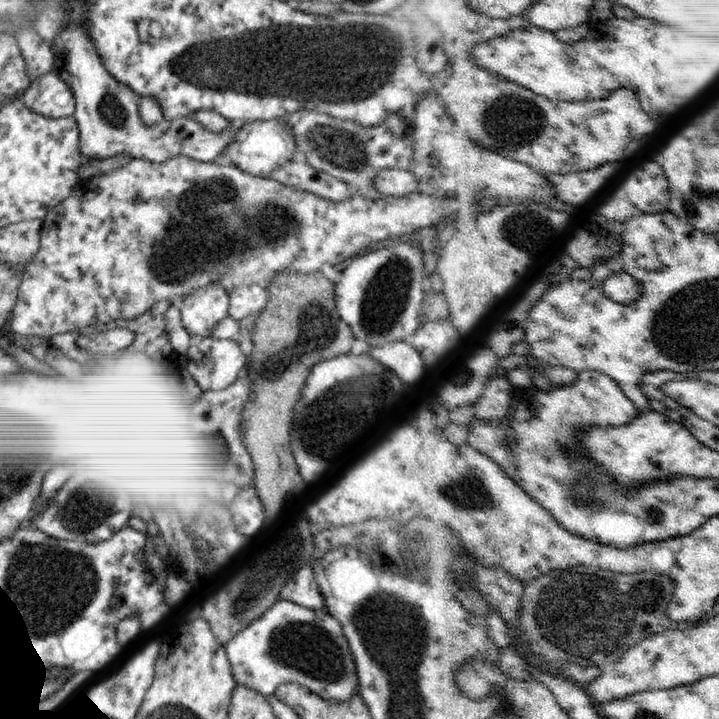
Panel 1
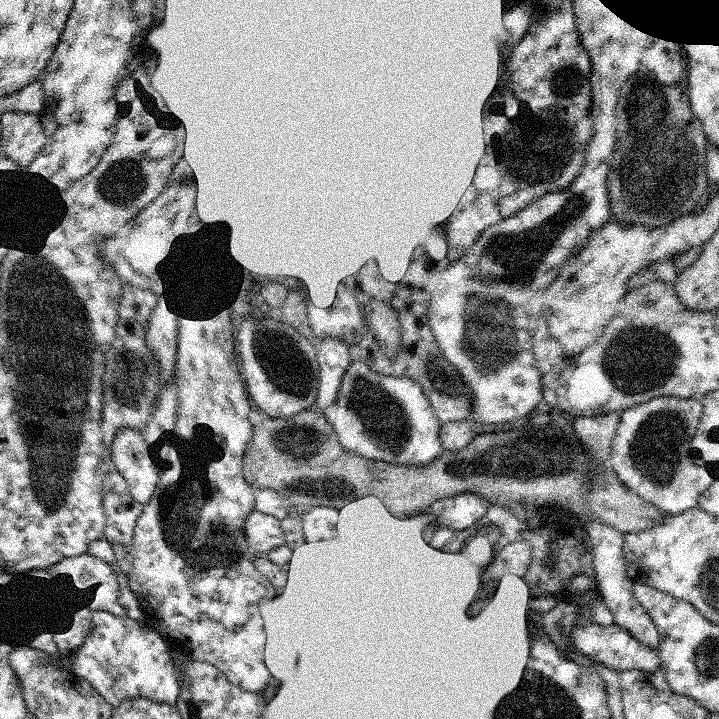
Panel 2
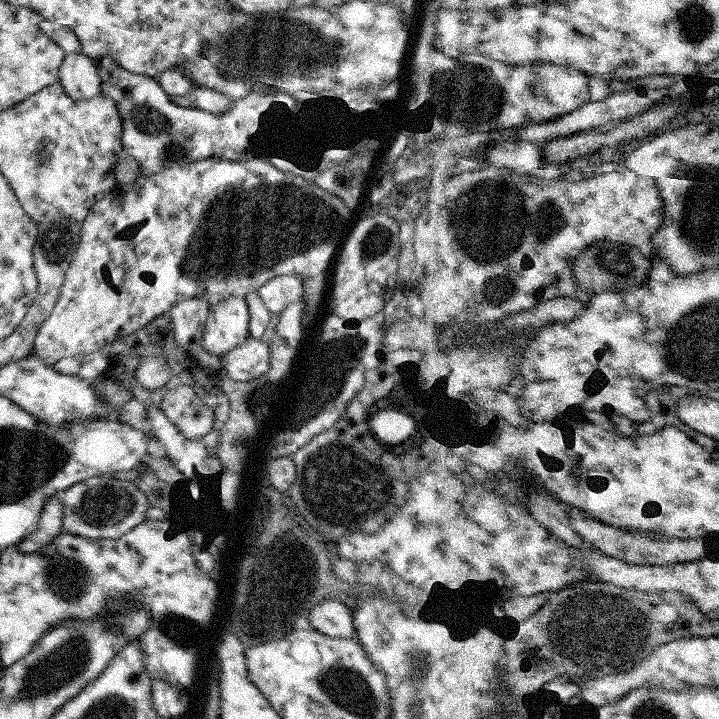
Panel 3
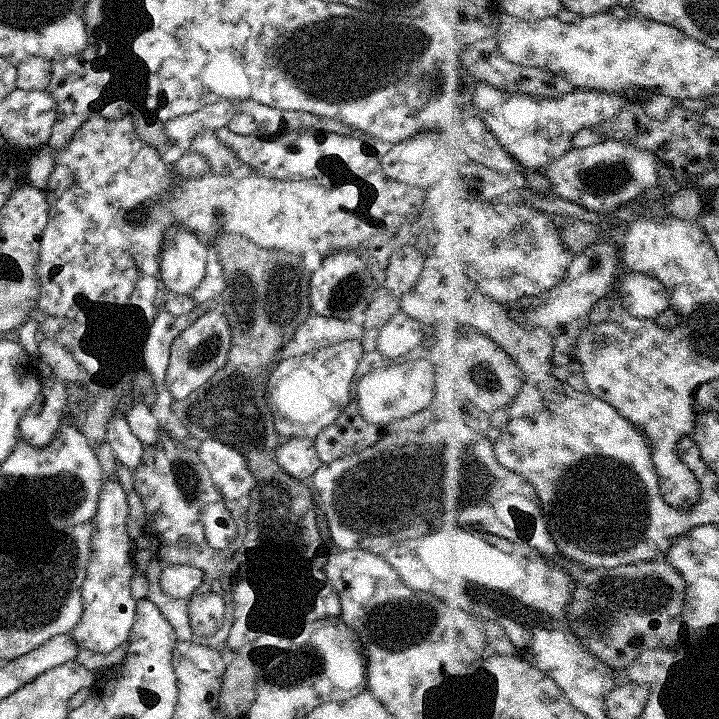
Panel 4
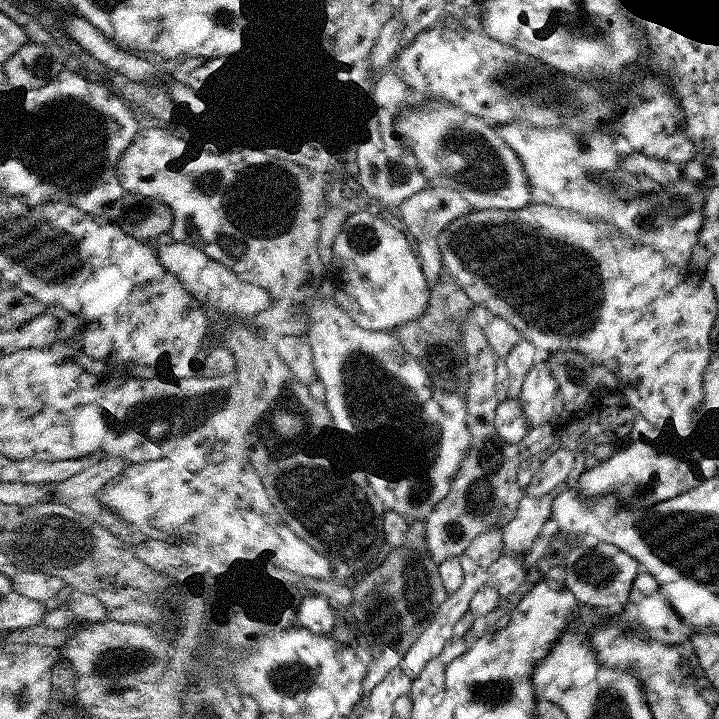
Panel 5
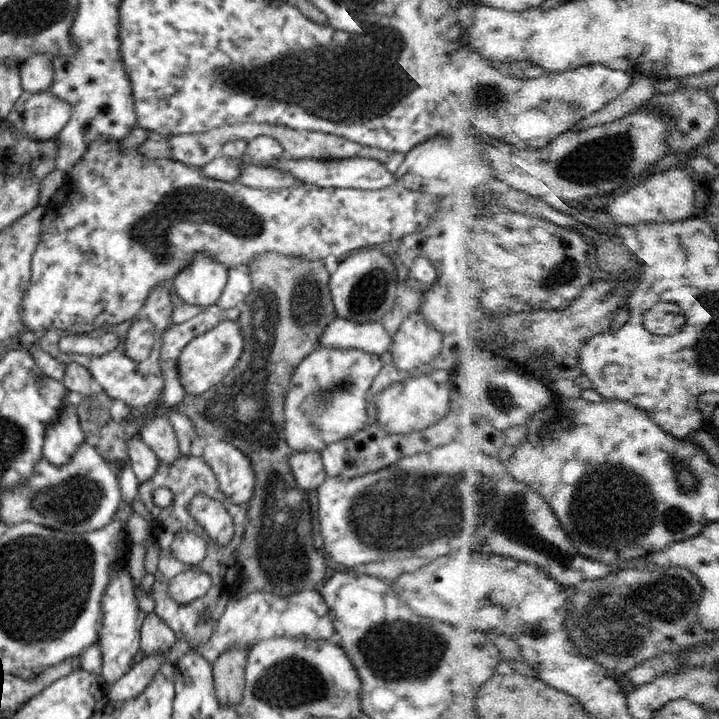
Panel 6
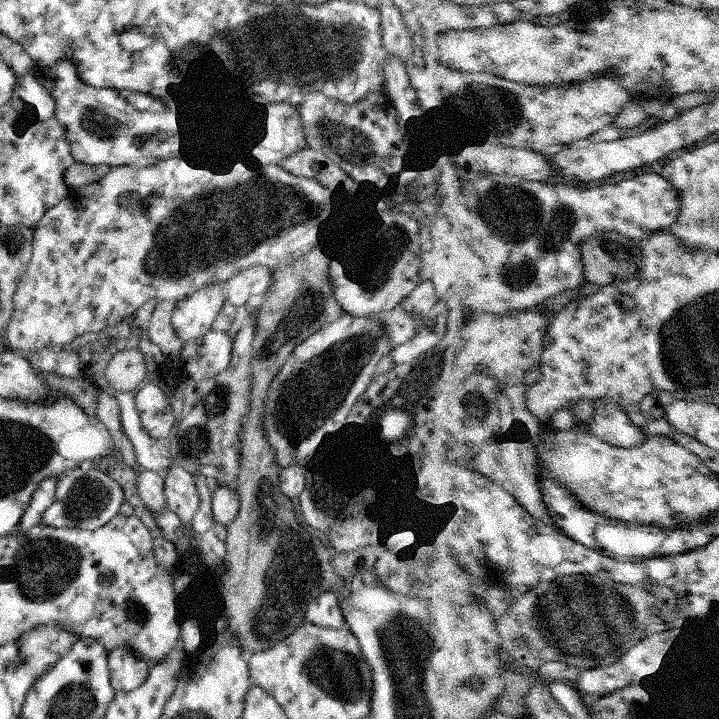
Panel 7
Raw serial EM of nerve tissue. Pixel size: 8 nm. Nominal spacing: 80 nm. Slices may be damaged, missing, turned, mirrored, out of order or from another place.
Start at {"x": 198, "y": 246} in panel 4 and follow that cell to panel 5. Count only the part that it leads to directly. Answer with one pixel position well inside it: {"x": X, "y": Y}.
{"x": 539, "y": 395}

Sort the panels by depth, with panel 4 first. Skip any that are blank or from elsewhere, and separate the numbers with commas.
4, 6, 2, 1, 7, 3, 5

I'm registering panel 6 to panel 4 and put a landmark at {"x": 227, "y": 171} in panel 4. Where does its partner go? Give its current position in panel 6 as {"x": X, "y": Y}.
{"x": 244, "y": 184}

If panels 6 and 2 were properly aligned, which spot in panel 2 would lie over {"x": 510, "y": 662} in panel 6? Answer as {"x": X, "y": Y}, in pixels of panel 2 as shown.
{"x": 668, "y": 273}

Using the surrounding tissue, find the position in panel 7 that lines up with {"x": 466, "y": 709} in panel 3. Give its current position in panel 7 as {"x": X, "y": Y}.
{"x": 456, "y": 691}

